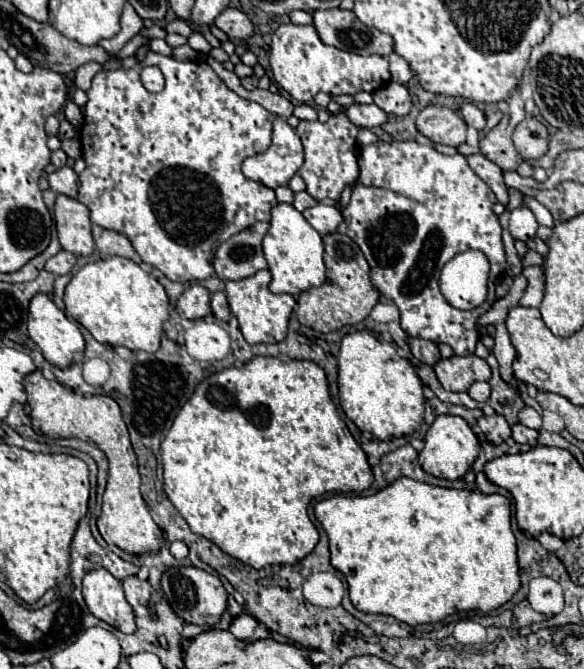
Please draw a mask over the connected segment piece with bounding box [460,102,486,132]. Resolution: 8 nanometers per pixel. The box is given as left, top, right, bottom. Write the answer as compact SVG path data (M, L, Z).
M466 102L464 106L462 106L462 118L464 118L464 122L468 124L468 126L474 126L478 132L486 126L486 120L484 120L484 114L472 104L472 102Z

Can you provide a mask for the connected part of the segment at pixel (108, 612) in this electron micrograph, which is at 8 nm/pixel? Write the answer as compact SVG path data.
M90 570L82 580L82 594L88 610L96 618L124 634L136 632L134 612L124 598L122 582L116 580L108 570Z

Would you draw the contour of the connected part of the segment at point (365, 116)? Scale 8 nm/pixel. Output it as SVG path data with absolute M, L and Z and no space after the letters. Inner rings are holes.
M366 104L366 106L348 106L346 116L360 128L378 128L388 122L388 114L378 108L376 104Z

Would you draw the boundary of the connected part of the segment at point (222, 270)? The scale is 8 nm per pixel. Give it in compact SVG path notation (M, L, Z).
M256 222L244 232L228 238L218 248L214 258L214 270L220 280L242 280L266 268L262 238L268 232L268 226L268 222Z

